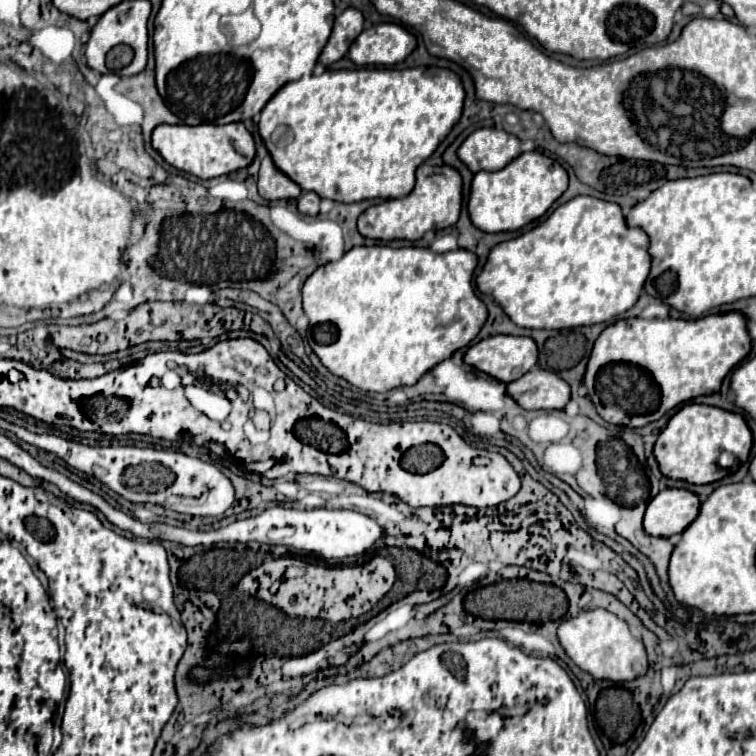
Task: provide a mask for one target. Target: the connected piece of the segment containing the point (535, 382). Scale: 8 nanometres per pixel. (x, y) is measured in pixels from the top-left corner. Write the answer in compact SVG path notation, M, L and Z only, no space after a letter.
M535 365L507 385L507 395L523 409L563 409L569 401L569 385L559 375Z

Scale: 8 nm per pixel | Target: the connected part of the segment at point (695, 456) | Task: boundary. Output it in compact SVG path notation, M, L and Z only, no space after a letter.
M683 405L659 433L655 443L655 459L659 469L669 479L679 479L693 485L705 485L723 479L747 461L753 445L751 431L739 413L723 411L709 405Z

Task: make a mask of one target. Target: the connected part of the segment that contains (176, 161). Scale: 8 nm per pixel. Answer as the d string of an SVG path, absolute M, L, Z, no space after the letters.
M243 123L227 125L159 125L151 135L153 149L175 169L191 173L199 179L221 177L247 167L255 157L253 135Z

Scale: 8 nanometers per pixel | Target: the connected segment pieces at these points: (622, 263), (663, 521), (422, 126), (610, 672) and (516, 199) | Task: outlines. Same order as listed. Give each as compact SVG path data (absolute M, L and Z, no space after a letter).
M577 195L571 201L559 205L531 231L525 231L515 239L497 243L489 251L489 257L481 273L475 277L475 283L477 289L485 295L491 295L509 315L509 319L519 327L569 329L605 323L635 305L651 267L647 245L647 235L641 229L627 227L617 203Z
M663 489L645 511L643 527L649 535L671 537L681 533L699 513L699 499L687 489Z
M413 67L413 69L341 69L333 71L327 69L321 75L311 75L311 77L301 77L299 81L291 81L283 85L263 107L261 119L259 119L259 137L267 151L273 157L275 167L291 177L303 191L313 191L319 197L339 201L339 203L355 203L363 199L395 199L395 197L405 197L411 193L415 185L415 169L437 149L437 145L445 139L445 135L451 131L451 127L457 123L461 109L463 109L463 99L465 91L459 81L459 77L449 71L449 69L439 69L439 67Z
M605 609L585 611L573 619L561 621L557 635L573 663L579 669L591 673L595 679L609 679L613 683L619 683L647 675L647 651L643 649L643 641L631 635L623 619Z
M531 151L521 153L499 171L479 171L473 175L467 211L475 227L487 233L517 231L539 219L557 197L567 189L565 169L551 157Z

